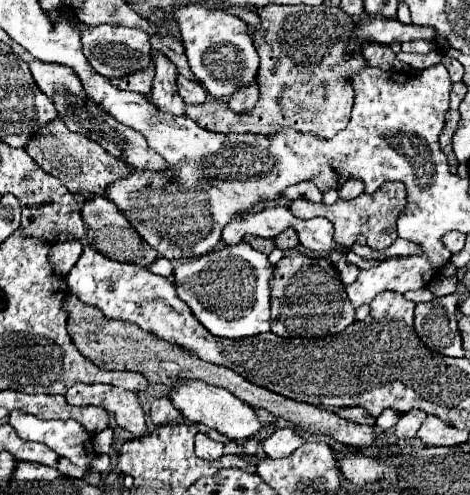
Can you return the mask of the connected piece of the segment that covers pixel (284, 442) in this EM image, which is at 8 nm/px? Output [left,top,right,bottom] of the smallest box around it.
[261,429,303,459]

